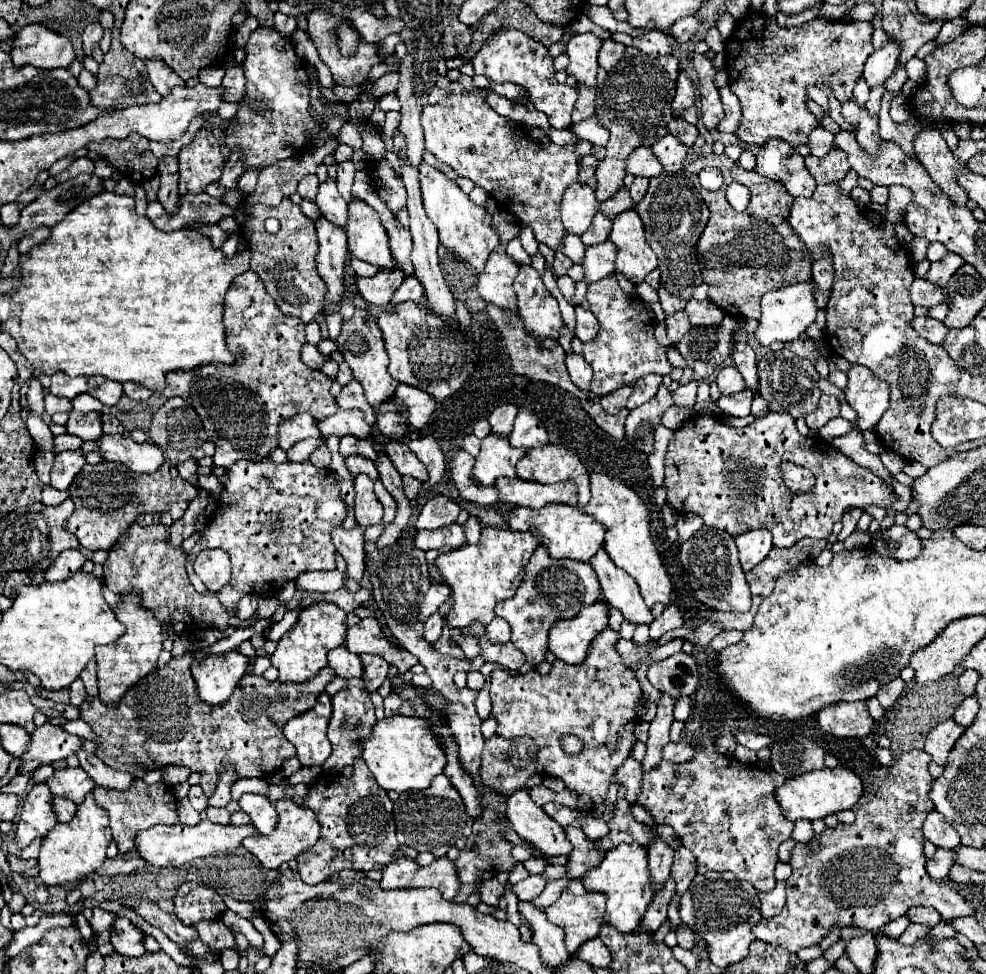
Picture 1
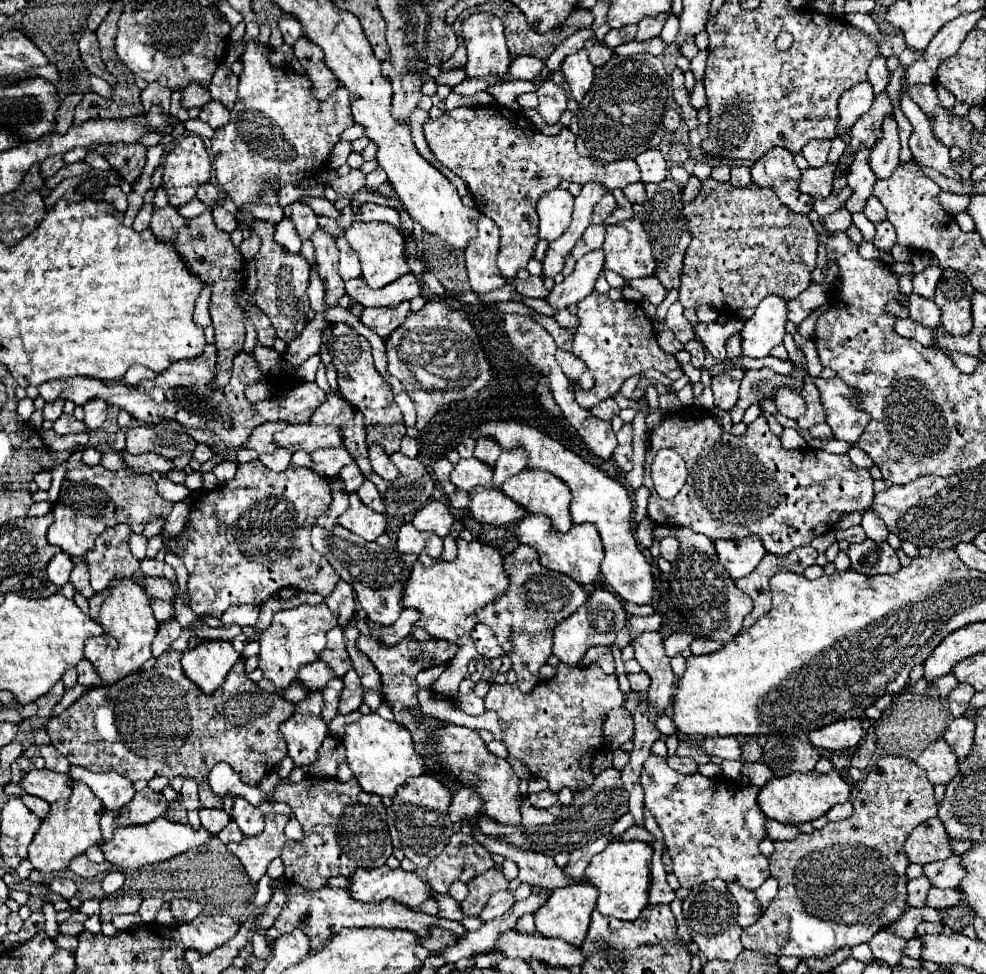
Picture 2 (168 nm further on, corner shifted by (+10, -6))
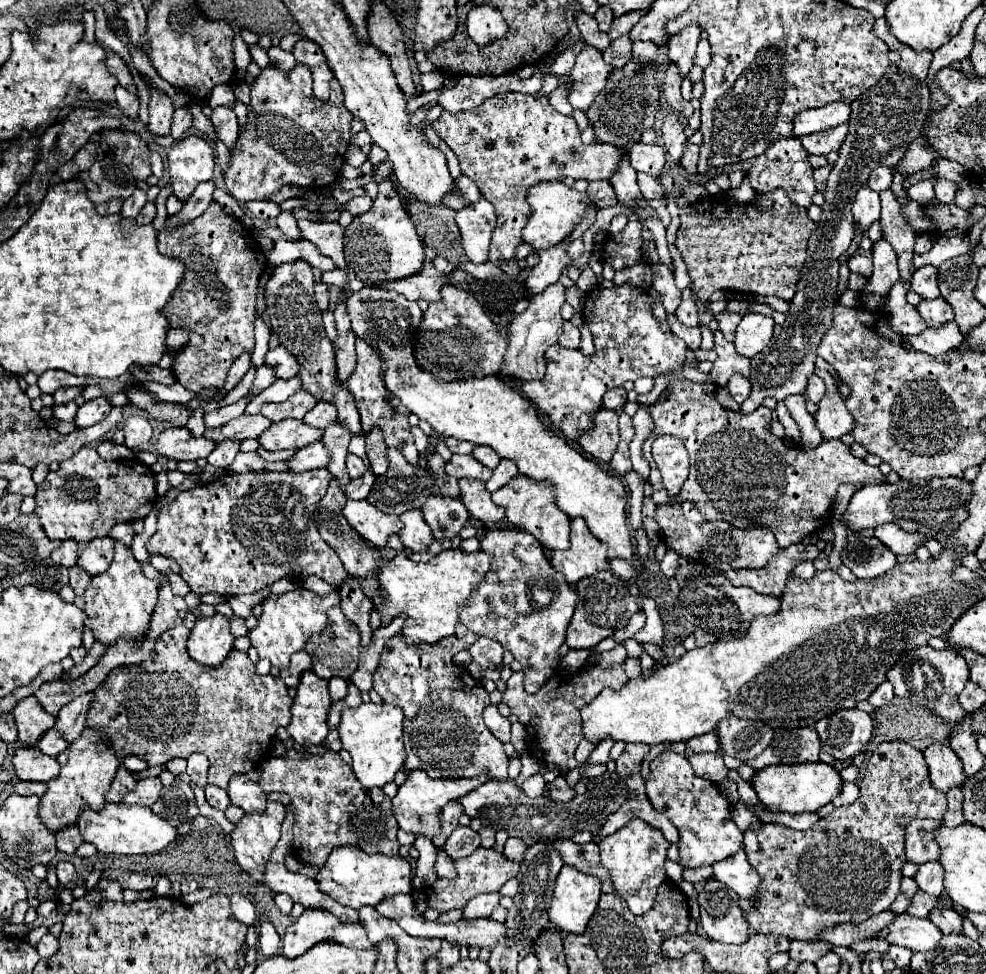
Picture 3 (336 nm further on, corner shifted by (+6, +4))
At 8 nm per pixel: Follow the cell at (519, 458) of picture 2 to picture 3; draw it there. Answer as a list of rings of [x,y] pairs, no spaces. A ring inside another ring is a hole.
[[[501,460],[499,466],[493,470],[493,476],[491,476],[489,482],[487,482],[487,490],[489,490],[489,492],[499,490],[499,488],[505,486],[505,482],[509,482],[513,476],[517,476],[517,466],[515,466],[515,462]]]

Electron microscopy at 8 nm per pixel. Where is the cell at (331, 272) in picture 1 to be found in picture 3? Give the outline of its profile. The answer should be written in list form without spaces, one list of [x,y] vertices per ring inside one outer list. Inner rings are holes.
[[[277,346],[273,350],[267,352],[265,356],[265,364],[275,368],[277,378],[291,378],[299,372],[299,360],[285,348],[285,346]]]

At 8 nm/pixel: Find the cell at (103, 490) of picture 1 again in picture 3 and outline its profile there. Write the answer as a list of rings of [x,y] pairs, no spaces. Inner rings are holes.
[[[83,446],[75,456],[65,460],[57,472],[49,472],[47,478],[39,484],[37,490],[37,508],[35,514],[41,520],[45,534],[51,540],[75,540],[75,542],[89,542],[91,538],[101,538],[101,534],[109,534],[115,524],[133,522],[137,518],[145,518],[157,500],[155,490],[155,474],[149,466],[141,464],[139,460],[101,460],[95,448]]]

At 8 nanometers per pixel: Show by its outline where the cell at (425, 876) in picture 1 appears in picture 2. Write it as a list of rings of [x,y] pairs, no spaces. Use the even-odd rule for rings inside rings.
[[[379,866],[379,868],[359,868],[349,876],[349,894],[357,902],[383,902],[383,900],[395,900],[407,908],[419,906],[429,898],[429,884],[425,884],[415,872],[405,872],[401,868],[391,870],[389,866]]]

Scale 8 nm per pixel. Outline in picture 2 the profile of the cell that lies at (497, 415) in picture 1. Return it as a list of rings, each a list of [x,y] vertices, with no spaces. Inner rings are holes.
[[[491,438],[477,440],[477,444],[475,444],[475,458],[477,458],[477,460],[493,466],[493,464],[497,462],[499,454],[501,454],[501,448],[499,448]]]

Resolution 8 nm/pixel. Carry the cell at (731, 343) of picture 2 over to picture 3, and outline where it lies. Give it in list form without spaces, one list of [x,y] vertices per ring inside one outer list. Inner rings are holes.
[[[721,312],[719,316],[717,316],[717,320],[719,320],[719,330],[725,334],[725,338],[729,340],[729,342],[733,342],[735,340],[735,330],[737,330],[737,324],[741,322],[741,316],[739,314],[731,314],[731,312]]]

